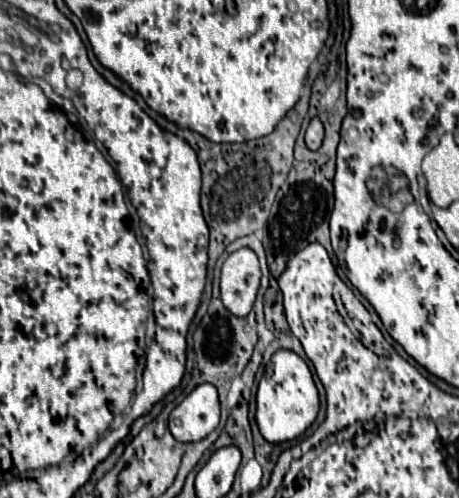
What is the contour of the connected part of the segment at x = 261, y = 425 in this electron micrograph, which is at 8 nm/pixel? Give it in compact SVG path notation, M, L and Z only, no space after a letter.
M278 350L276 358L272 356L272 360L266 364L264 376L258 384L256 404L258 404L256 424L266 442L280 444L304 434L304 430L310 428L310 424L316 420L318 408L320 408L318 390L314 386L308 364L292 350Z

